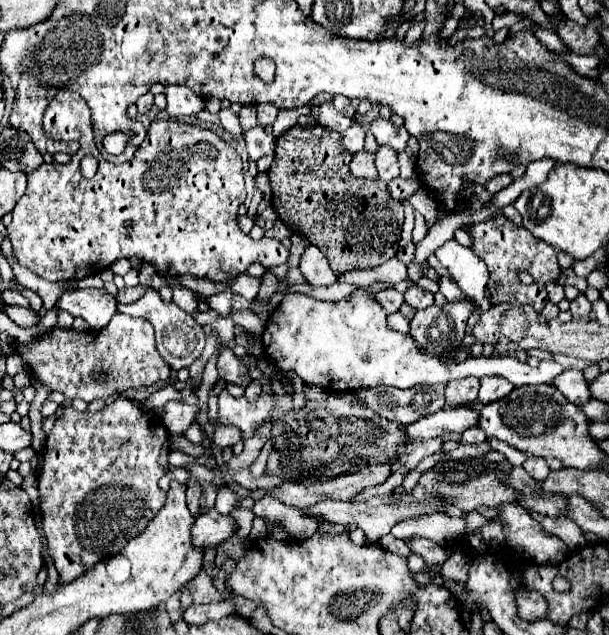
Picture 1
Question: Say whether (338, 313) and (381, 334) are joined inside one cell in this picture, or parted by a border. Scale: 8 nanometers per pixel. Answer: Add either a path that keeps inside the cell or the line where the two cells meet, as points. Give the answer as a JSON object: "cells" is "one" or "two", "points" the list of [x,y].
{"cells":"one","points":[[346,332]]}

